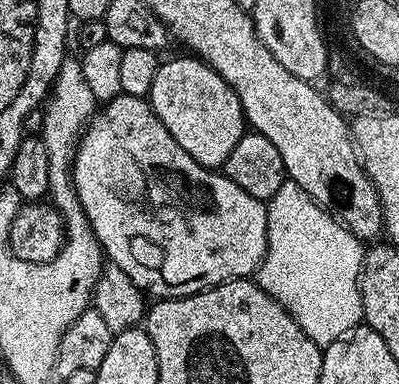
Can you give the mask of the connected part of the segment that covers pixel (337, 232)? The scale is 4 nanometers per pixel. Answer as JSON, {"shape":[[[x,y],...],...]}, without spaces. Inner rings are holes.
{"shape":[[[287,181],[280,184],[280,192],[272,196],[266,208],[268,216],[268,240],[266,255],[256,271],[258,287],[272,300],[276,300],[300,324],[300,328],[315,344],[323,348],[336,340],[345,338],[362,322],[362,297],[358,281],[362,275],[362,255],[364,242],[350,229],[329,214],[323,206],[300,184]]]}

